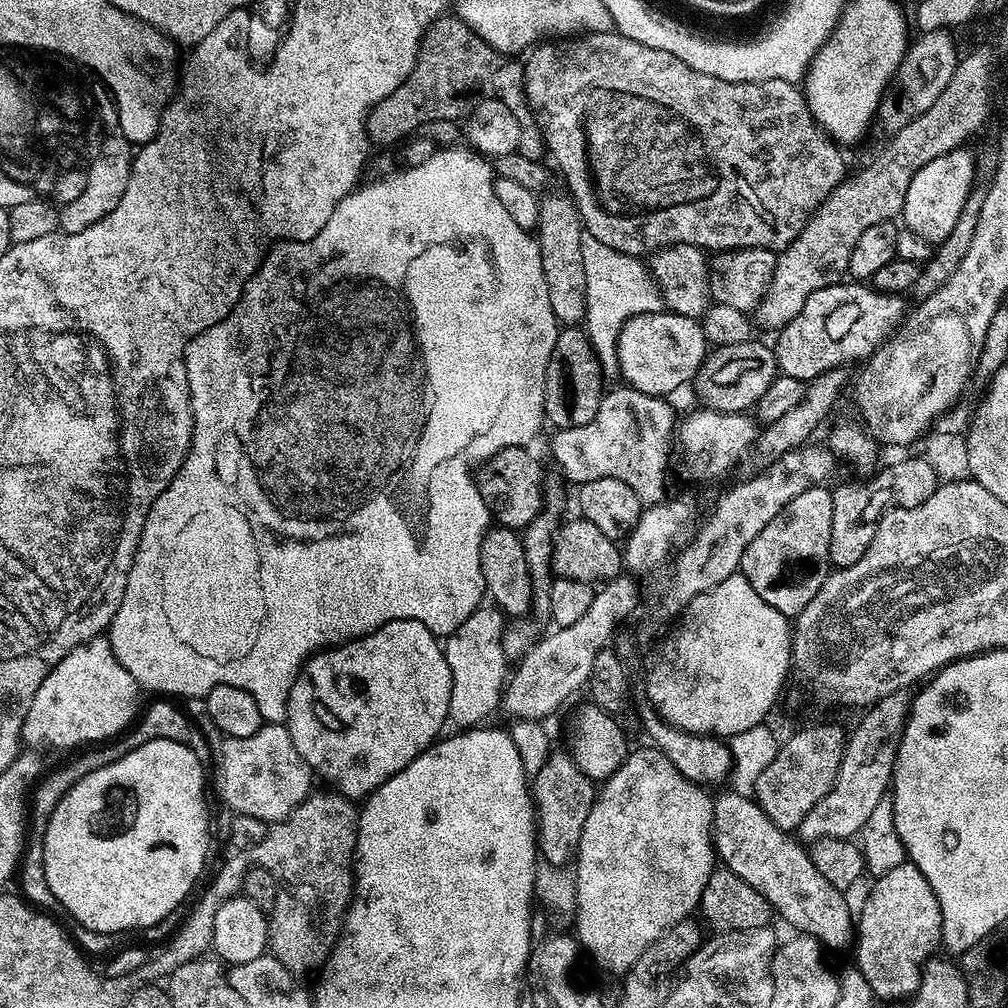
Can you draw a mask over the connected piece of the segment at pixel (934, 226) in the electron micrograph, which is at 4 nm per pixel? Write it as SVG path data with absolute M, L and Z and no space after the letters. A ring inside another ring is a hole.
M961 146L934 158L927 166L922 166L914 179L910 181L910 190L906 190L906 202L902 213L903 227L909 232L926 238L933 246L939 246L957 225L962 208L966 205L967 196L973 192L978 173L978 160L968 153L967 147Z

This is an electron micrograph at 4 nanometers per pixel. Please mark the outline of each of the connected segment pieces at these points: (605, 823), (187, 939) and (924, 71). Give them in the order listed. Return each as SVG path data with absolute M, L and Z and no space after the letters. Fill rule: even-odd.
M645 746L637 750L629 751L627 759L624 760L622 766L618 770L614 770L614 774L607 777L603 784L596 792L596 801L590 810L590 814L586 818L586 826L582 828L582 838L580 846L576 849L574 857L574 865L576 864L576 872L574 871L574 883L576 885L576 899L574 901L574 917L576 916L575 935L579 939L581 949L585 953L587 951L592 955L592 960L604 972L617 972L623 974L629 972L634 966L634 962L638 962L638 958L654 943L655 940L661 940L675 924L679 924L682 920L687 920L697 911L703 888L710 878L714 865L717 863L718 857L716 850L713 848L713 797L704 793L705 789L699 784L695 784L692 780L687 780L683 774L676 769L674 762L670 762L670 758L666 758L666 754L662 754L658 749Z
M234 856L230 857L221 866L190 914L183 917L182 923L172 940L175 944L164 949L157 957L151 957L145 964L138 966L137 969L132 970L129 974L116 975L117 980L132 980L132 976L136 976L136 984L132 984L132 989L135 992L142 989L143 986L167 980L186 962L196 960L198 957L205 955L211 949L213 942L214 917L218 912L218 908L222 906L223 902L228 901L229 898L237 895L243 889L245 871L246 866L242 864L240 859Z
M942 28L920 32L911 41L908 52L904 56L903 63L895 78L895 83L900 84L900 93L896 96L896 101L885 98L880 101L878 113L878 124L885 128L888 134L893 134L902 126L906 126L916 116L920 116L934 102L938 102L938 97L942 95L942 90L950 86L950 78L954 78L954 70L960 65L962 52L956 49L956 40L949 29Z

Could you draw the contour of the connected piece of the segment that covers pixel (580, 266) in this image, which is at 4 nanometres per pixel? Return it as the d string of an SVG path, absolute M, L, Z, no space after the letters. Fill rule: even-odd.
M564 196L539 201L538 239L542 274L550 294L550 310L557 321L564 326L580 326L585 323L587 314L585 264L582 262L582 236L586 229L574 200Z

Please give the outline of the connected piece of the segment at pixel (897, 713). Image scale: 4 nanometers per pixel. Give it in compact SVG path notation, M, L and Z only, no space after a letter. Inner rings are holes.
M902 691L882 698L865 711L868 713L857 722L856 729L847 737L844 761L830 794L826 794L826 798L822 798L822 802L818 802L814 810L810 810L806 818L802 818L798 829L801 841L811 842L827 836L847 840L855 837L855 832L856 835L863 833L866 818L870 818L874 806L878 806L880 799L889 795L892 771L896 765L900 739L908 721L909 707L909 693Z

